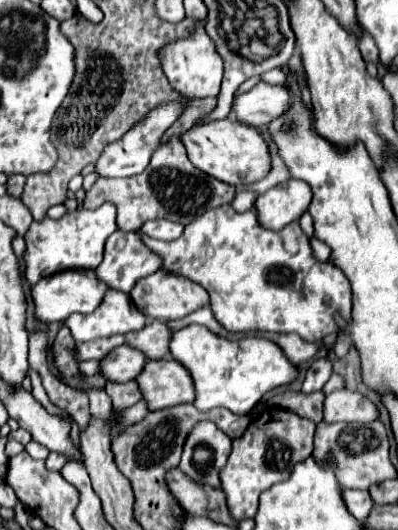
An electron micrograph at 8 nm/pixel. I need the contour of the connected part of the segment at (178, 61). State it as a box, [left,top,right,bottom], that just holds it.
[161,22,223,96]

